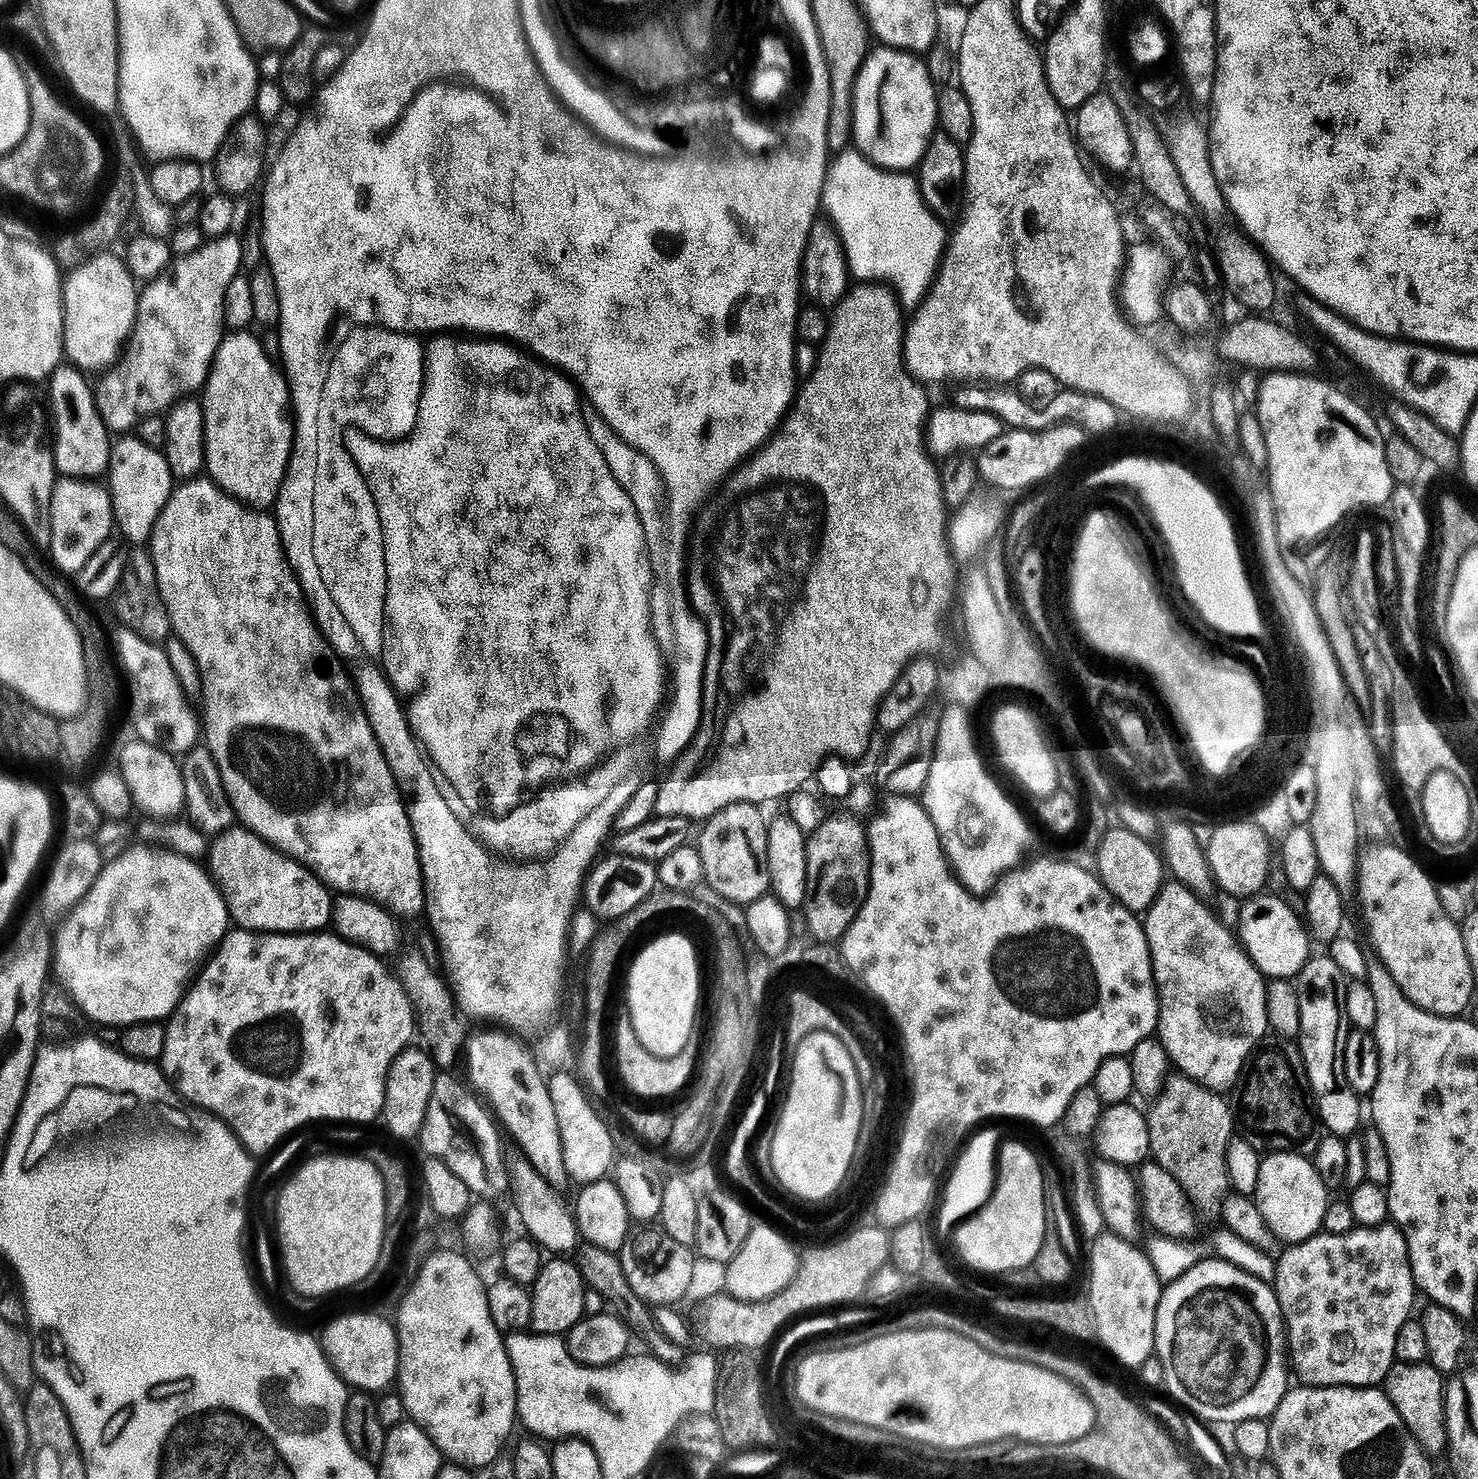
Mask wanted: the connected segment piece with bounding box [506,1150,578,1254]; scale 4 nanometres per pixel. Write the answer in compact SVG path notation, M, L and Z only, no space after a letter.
M516 1150L513 1156L507 1157L508 1176L511 1180L510 1192L516 1195L516 1208L520 1211L520 1220L529 1237L540 1245L541 1249L548 1254L572 1254L578 1241L578 1229L575 1215L564 1206L557 1189L552 1188L534 1170L530 1161L524 1159L524 1153Z

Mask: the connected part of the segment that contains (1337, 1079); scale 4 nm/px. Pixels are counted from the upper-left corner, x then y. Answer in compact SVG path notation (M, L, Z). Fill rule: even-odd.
M1304 993L1304 1011L1301 1012L1301 1030L1298 1037L1298 1047L1304 1055L1304 1065L1308 1067L1308 1077L1312 1083L1312 1094L1316 1097L1316 1110L1318 1120L1321 1125L1328 1127L1327 1131L1331 1135L1341 1138L1349 1138L1360 1128L1360 1102L1362 1096L1356 1092L1350 1082L1347 1081L1347 1074L1344 1068L1337 1068L1335 1072L1316 1072L1316 1064L1332 1064L1332 1058L1328 1056L1326 1050L1332 1048L1334 1036L1326 1034L1328 1024L1316 1024L1316 1020L1328 1020L1328 1010L1324 1006L1324 995L1322 997L1311 997L1309 993Z

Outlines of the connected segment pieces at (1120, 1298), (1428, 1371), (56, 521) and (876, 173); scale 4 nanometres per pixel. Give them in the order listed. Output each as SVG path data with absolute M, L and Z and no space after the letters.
M1103 1234L1091 1241L1092 1248L1092 1313L1098 1318L1099 1343L1108 1347L1108 1352L1120 1364L1140 1370L1148 1358L1156 1351L1155 1326L1158 1318L1158 1306L1162 1281L1156 1273L1147 1251L1139 1252L1131 1239L1115 1234Z
M1397 1362L1382 1385L1390 1402L1398 1410L1402 1422L1415 1434L1429 1457L1443 1457L1448 1447L1447 1426L1444 1424L1445 1373L1439 1372L1429 1362L1402 1364Z
M60 478L52 495L50 506L52 519L51 563L61 573L78 574L98 554L105 542L113 539L116 515L112 509L112 493L103 483L91 480L73 480Z
M845 150L835 159L833 163L831 161L828 179L824 182L822 204L832 215L831 223L842 239L851 275L855 279L857 276L860 282L887 282L899 289L905 301L923 301L937 279L946 252L946 232L944 236L943 226L936 221L937 213L925 202L919 183L908 177L911 175L877 168L856 150Z

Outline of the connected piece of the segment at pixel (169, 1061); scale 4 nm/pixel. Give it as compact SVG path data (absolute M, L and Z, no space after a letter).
M243 930L229 931L225 936L220 947L216 949L214 955L203 965L202 971L195 977L194 983L189 987L183 1001L176 1007L170 1019L166 1024L166 1050L164 1057L158 1061L159 1067L165 1076L172 1082L172 1087L184 1097L190 1104L195 1104L198 1108L203 1108L205 1112L211 1112L212 1115L220 1117L240 1139L241 1144L248 1149L249 1153L255 1157L261 1149L271 1148L277 1140L277 1137L284 1135L289 1129L295 1128L297 1124L304 1123L304 1120L312 1120L313 1117L333 1116L333 1117L351 1117L357 1119L361 1126L368 1126L381 1117L380 1104L381 1096L386 1090L386 1082L390 1074L390 1066L394 1066L394 1062L398 1058L398 1054L402 1054L413 1043L412 1039L417 1039L418 1025L416 1022L416 1009L413 1008L410 998L406 994L404 984L400 981L399 975L395 971L392 972L384 965L385 961L381 957L376 956L373 952L369 952L366 948L359 948L357 944L352 944L348 940L342 940L335 934L265 934L263 932L245 932Z

